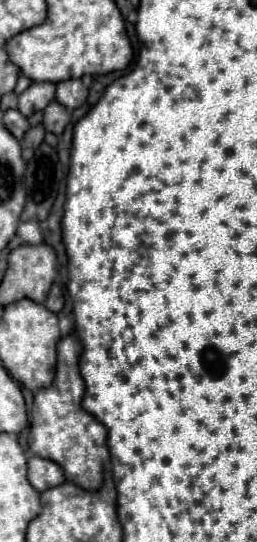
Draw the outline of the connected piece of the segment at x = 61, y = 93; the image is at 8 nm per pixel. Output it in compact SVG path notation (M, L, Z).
M81 79L61 81L61 83L57 83L55 99L57 99L57 103L65 103L65 107L69 107L69 111L73 111L73 109L85 105L87 89L83 87Z

